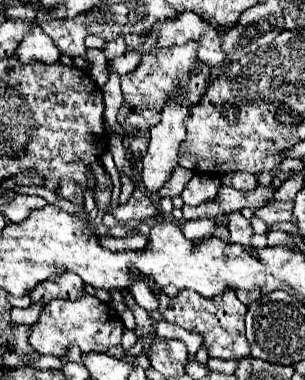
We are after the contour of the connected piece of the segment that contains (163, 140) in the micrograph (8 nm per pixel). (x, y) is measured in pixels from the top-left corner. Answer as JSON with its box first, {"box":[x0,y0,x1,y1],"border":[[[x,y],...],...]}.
{"box":[141,94,191,194],"border":[[[173,94],[173,98],[165,102],[165,110],[161,110],[161,122],[149,130],[151,142],[145,158],[141,158],[141,176],[151,194],[165,184],[177,166],[177,150],[185,140],[185,118],[189,118],[189,110],[191,106],[183,106]]]}

